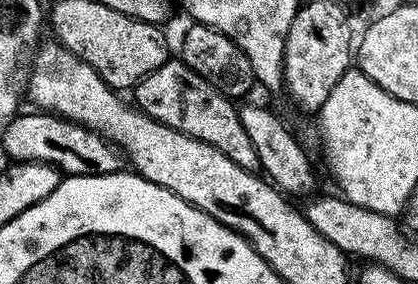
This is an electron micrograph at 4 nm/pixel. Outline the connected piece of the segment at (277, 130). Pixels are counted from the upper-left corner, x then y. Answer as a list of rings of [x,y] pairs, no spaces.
[[[248,103],[244,104],[246,107],[240,108],[241,120],[243,129],[247,129],[247,137],[251,137],[251,145],[255,145],[257,161],[264,178],[286,196],[312,196],[318,190],[317,175],[313,172],[313,163],[301,148],[300,141],[289,132],[288,125],[275,112],[268,111],[257,103]]]

